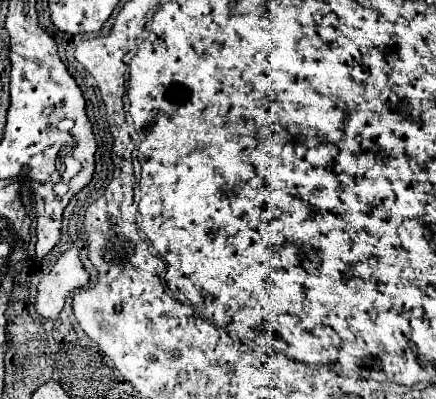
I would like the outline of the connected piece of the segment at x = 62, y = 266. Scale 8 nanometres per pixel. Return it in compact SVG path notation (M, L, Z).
M70 248L58 258L52 272L46 274L38 284L38 298L36 298L38 314L58 316L64 308L66 296L78 286L86 286L88 282L90 276L78 258L78 248Z

